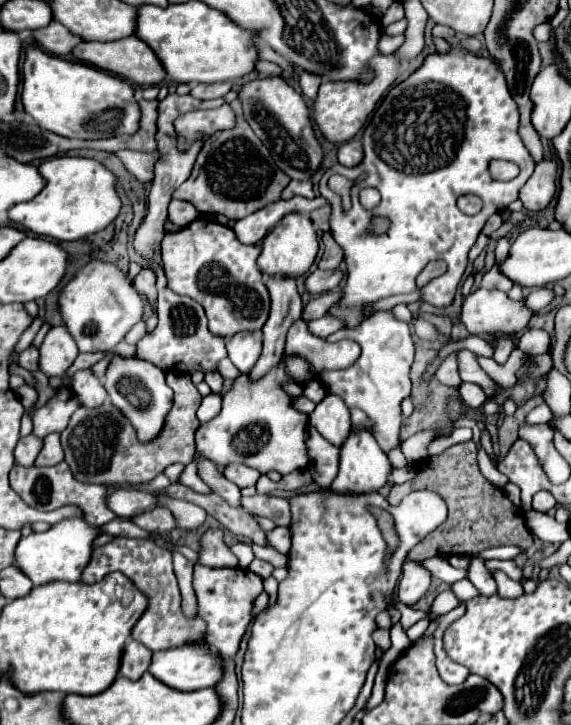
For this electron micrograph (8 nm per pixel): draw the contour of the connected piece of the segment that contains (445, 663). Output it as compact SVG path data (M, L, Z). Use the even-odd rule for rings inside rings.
M440 626L434 632L434 652L436 652L436 666L438 666L438 672L440 672L444 682L448 682L448 684L462 684L468 678L470 672L462 664L448 660L444 648L440 648Z

